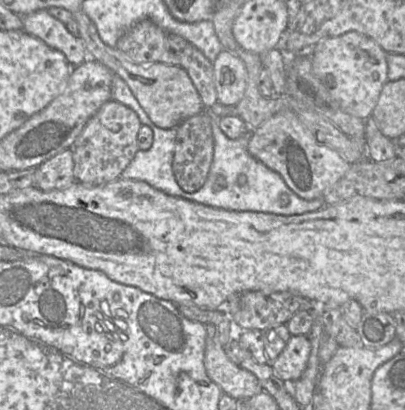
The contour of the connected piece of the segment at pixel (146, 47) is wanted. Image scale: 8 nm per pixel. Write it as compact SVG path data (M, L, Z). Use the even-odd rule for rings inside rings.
M150 19L142 20L131 27L119 38L115 48L124 52L132 61L139 64L160 62L182 67L198 91L205 109L218 102L214 86L213 63L186 39L160 28Z

